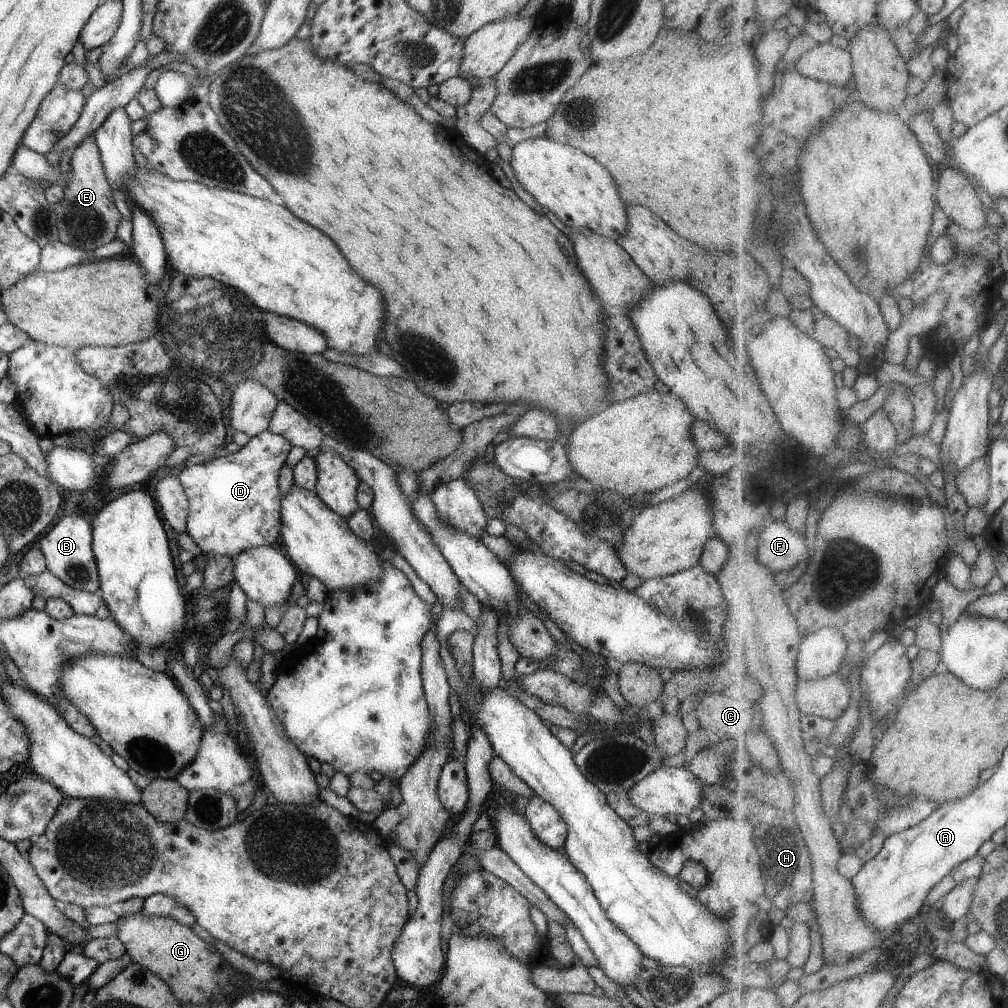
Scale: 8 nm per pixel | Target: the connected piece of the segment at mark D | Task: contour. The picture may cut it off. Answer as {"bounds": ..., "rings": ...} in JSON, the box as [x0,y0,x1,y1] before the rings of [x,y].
{"bounds":[177,430,292,558],"rings":[[[266,430],[260,434],[257,434],[255,437],[252,437],[237,452],[234,452],[233,454],[229,453],[227,456],[218,457],[217,459],[213,458],[200,464],[193,464],[184,468],[184,470],[178,474],[177,479],[180,481],[180,484],[182,484],[182,488],[184,488],[185,495],[188,497],[189,502],[185,532],[194,542],[196,542],[198,546],[200,546],[200,550],[202,550],[204,555],[211,553],[212,555],[234,558],[236,555],[239,555],[246,549],[259,546],[268,546],[270,544],[274,544],[274,542],[278,540],[281,529],[281,496],[280,492],[278,491],[278,475],[280,468],[282,468],[282,466],[284,466],[286,463],[286,458],[291,448],[292,445],[288,442],[288,440],[286,440],[286,438]]]}

